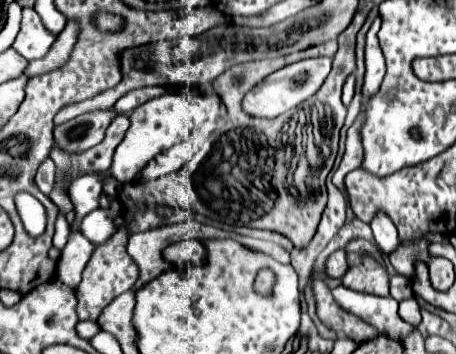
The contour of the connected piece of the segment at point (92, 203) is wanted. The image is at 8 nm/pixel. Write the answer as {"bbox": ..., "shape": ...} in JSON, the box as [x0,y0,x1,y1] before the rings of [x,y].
{"bbox":[70,176,102,228],"shape":[[[80,176],[76,178],[72,184],[70,184],[70,200],[74,204],[74,210],[76,210],[76,220],[72,226],[78,228],[80,220],[98,208],[98,196],[102,194],[102,182],[98,176]]]}

